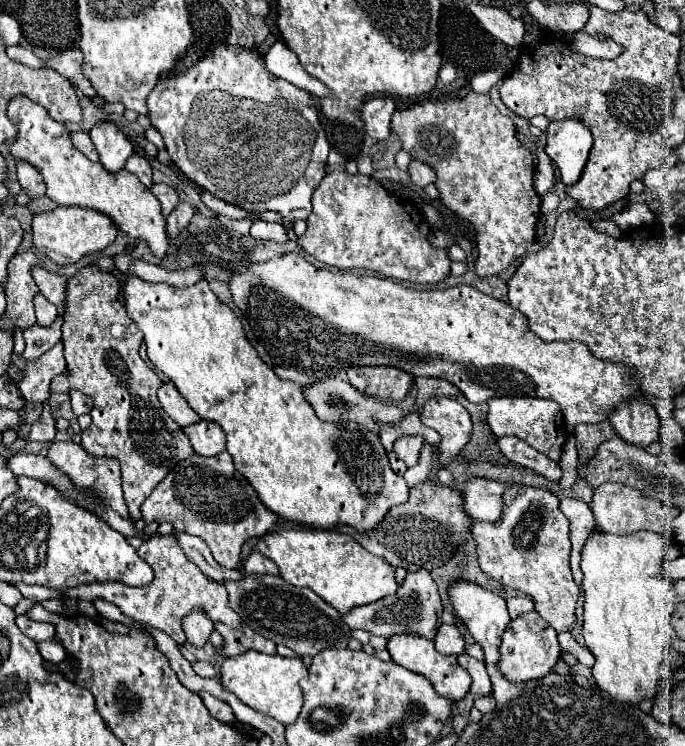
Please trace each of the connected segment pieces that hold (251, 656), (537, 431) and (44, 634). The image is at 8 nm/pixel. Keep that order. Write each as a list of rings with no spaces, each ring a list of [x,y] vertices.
[[[257,650],[225,658],[221,664],[221,684],[241,702],[275,718],[281,724],[291,724],[297,720],[303,706],[303,690],[299,680],[307,678],[307,674],[309,672],[301,658],[281,658],[279,654],[267,656]]]
[[[503,396],[503,398],[491,398],[487,404],[489,404],[487,424],[495,438],[517,436],[537,452],[543,452],[547,458],[561,462],[561,450],[567,440],[567,430],[557,402],[543,400],[543,398],[529,398],[529,396],[523,396],[523,398]]]
[[[19,616],[17,622],[19,622],[21,632],[25,636],[29,636],[35,644],[57,638],[57,628],[53,624],[49,624],[49,622],[37,622],[37,620],[31,620],[27,616]]]

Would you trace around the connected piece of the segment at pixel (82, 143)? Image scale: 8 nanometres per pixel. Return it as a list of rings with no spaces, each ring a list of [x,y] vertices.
[[[73,132],[71,138],[73,138],[75,146],[77,146],[91,162],[99,162],[99,154],[97,154],[91,138],[89,138],[89,132]]]

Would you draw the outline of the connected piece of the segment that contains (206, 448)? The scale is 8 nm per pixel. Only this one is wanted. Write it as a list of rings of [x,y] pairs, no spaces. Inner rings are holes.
[[[199,420],[185,428],[185,436],[191,440],[193,450],[199,456],[215,456],[225,450],[225,434],[219,424],[209,420]]]

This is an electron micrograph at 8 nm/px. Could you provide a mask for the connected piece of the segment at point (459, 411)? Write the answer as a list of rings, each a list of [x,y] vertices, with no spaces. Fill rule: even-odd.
[[[431,398],[421,410],[421,422],[441,434],[441,466],[447,466],[471,438],[471,416],[455,400]]]

